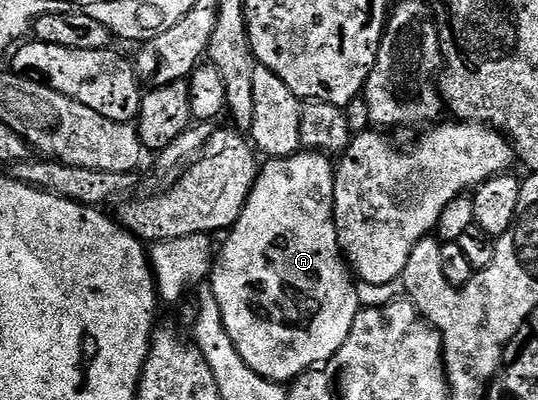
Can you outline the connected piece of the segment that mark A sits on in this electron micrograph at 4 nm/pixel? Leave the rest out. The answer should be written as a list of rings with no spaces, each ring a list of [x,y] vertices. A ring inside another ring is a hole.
[[[302,150],[296,156],[282,156],[268,161],[269,164],[257,173],[257,181],[249,201],[245,204],[243,214],[233,225],[231,231],[224,237],[225,245],[220,245],[219,255],[215,260],[215,267],[211,273],[211,287],[215,298],[219,302],[219,310],[223,314],[223,326],[227,334],[231,334],[231,342],[243,362],[268,380],[278,382],[292,382],[311,368],[325,364],[340,350],[347,334],[351,334],[351,326],[355,322],[361,303],[357,297],[358,281],[351,271],[339,246],[337,237],[337,223],[333,217],[333,199],[335,198],[335,164],[328,155],[319,152]]]

